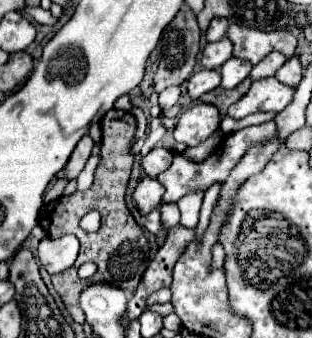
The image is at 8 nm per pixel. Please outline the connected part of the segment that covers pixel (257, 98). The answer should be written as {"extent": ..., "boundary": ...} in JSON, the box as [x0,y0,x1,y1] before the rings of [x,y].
{"extent":[227,76,295,120],"boundary":[[[273,76],[253,80],[249,92],[239,102],[229,106],[227,114],[235,120],[241,120],[255,112],[281,112],[291,102],[293,94],[295,88],[287,88],[285,84],[279,84]]]}

